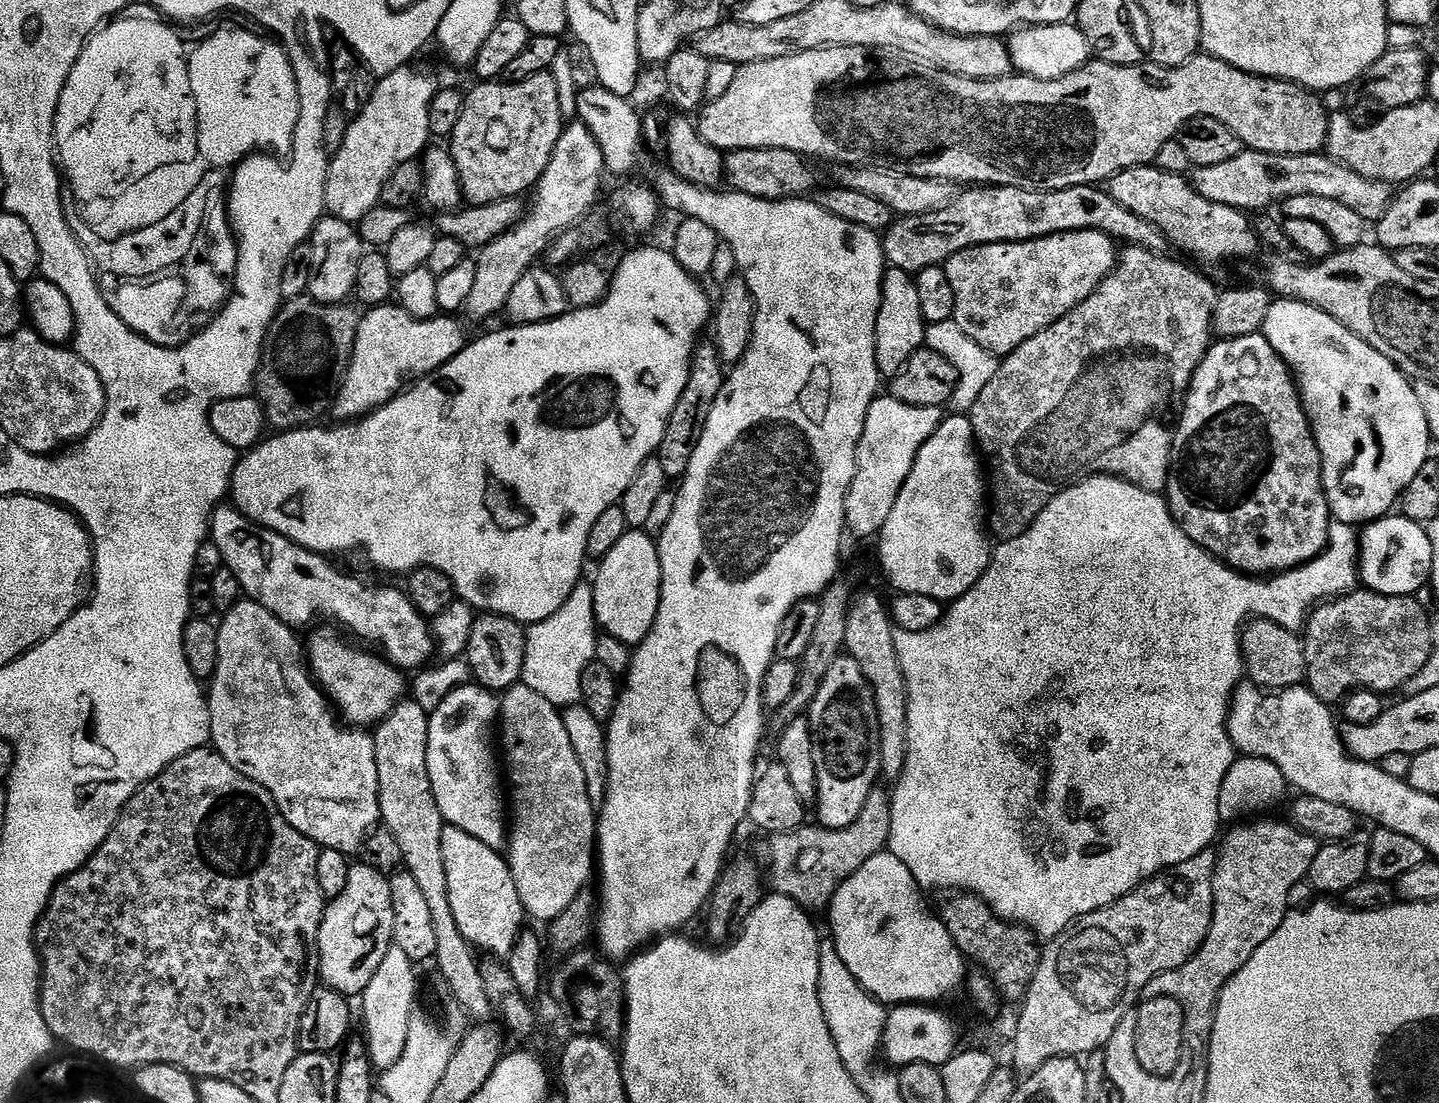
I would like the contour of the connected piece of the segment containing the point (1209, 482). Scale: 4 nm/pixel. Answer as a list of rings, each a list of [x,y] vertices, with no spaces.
[[[1262,334],[1243,336],[1233,340],[1217,339],[1202,358],[1202,362],[1193,374],[1187,395],[1179,409],[1178,419],[1174,424],[1172,464],[1168,467],[1166,499],[1168,509],[1172,512],[1172,517],[1175,518],[1178,527],[1194,543],[1211,552],[1217,560],[1221,560],[1229,568],[1235,568],[1237,572],[1264,578],[1269,574],[1288,572],[1291,568],[1297,568],[1299,564],[1310,562],[1316,556],[1324,553],[1324,547],[1328,544],[1328,532],[1332,529],[1334,521],[1332,511],[1328,509],[1328,499],[1324,493],[1324,475],[1322,474],[1320,451],[1316,445],[1308,415],[1304,412],[1304,403],[1300,400],[1295,379],[1289,372],[1284,359],[1274,350],[1274,346],[1270,346],[1270,342]]]

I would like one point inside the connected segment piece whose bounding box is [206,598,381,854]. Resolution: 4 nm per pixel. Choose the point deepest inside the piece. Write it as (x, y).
(270, 719)

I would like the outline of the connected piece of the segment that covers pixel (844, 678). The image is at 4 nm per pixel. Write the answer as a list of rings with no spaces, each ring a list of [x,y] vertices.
[[[841,654],[830,666],[818,694],[814,698],[807,718],[812,726],[816,745],[814,746],[814,766],[816,767],[816,803],[815,811],[820,811],[819,823],[826,828],[845,828],[862,814],[866,798],[877,787],[880,770],[880,738],[878,733],[878,710],[874,702],[874,690],[862,674],[862,666],[854,662],[851,656]]]

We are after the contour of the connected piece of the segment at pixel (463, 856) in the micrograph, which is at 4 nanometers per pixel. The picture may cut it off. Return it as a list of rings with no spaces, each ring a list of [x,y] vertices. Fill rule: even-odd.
[[[446,826],[442,830],[442,862],[446,862],[450,910],[454,910],[454,922],[458,922],[462,938],[481,953],[489,952],[492,958],[511,956],[525,927],[526,913],[518,898],[518,886],[514,886],[507,859],[497,849],[474,838],[472,832]]]

